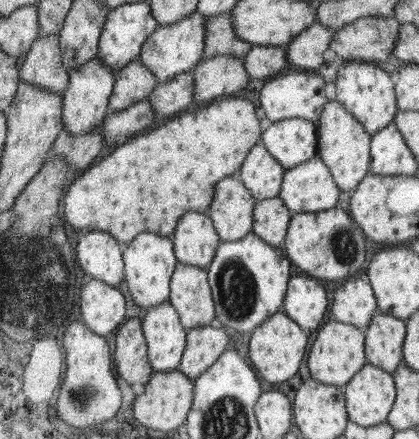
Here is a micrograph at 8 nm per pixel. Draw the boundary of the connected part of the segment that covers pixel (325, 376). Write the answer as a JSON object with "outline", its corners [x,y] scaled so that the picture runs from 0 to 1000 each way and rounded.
{"outline":[[[785,724],[766,749],[752,756],[742,800],[733,813],[740,859],[747,859],[776,877],[821,879],[869,831],[866,777],[874,777],[871,759],[857,754],[857,745],[807,733]]]}

